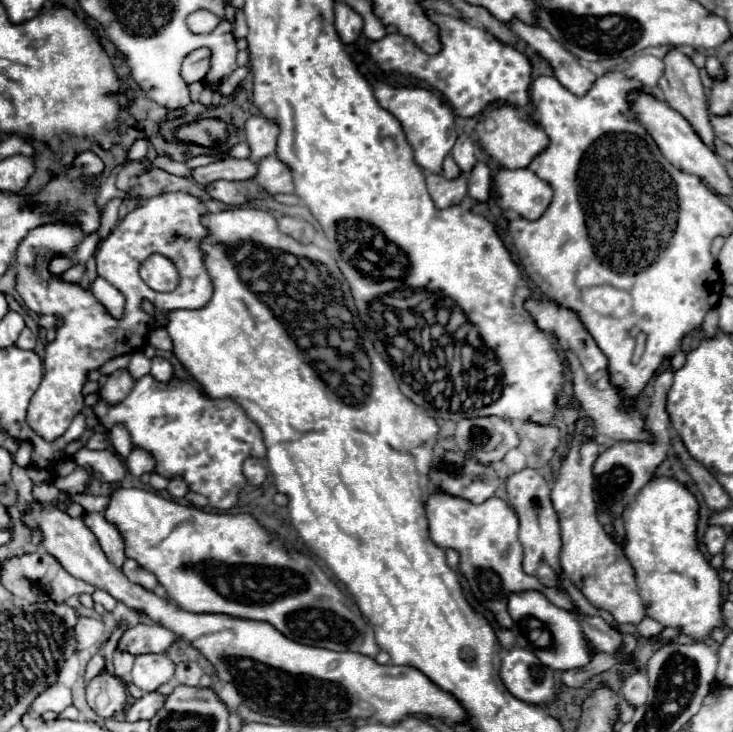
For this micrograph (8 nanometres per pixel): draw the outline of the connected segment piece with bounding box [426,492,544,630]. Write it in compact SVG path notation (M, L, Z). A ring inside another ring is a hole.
M432 492L426 504L426 516L430 522L432 542L438 548L452 548L458 552L458 570L468 580L476 602L486 612L492 612L502 628L510 630L512 618L508 616L508 596L512 592L544 590L544 586L534 576L528 576L522 570L522 544L518 542L516 512L496 496L488 498L480 506L474 506L468 500L456 496Z

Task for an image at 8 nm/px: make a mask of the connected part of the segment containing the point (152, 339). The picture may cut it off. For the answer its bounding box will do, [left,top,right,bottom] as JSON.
[148,326,172,350]

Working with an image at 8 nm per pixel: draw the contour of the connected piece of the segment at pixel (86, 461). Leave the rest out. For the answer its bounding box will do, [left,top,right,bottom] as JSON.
[72,448,126,482]

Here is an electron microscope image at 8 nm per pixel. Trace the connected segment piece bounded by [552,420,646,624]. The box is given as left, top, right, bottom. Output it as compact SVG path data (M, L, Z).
M578 420L576 436L570 444L570 450L566 454L566 460L558 472L558 480L552 488L552 504L558 512L558 520L562 526L562 568L564 576L582 592L582 596L596 608L610 612L620 624L632 622L640 624L644 618L644 602L636 588L634 568L630 566L628 558L622 552L622 546L618 546L598 524L596 508L594 508L594 474L592 466L598 458L598 444L582 442L582 430L586 422Z

